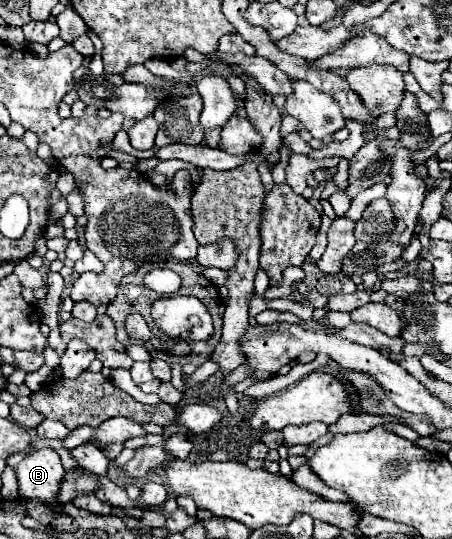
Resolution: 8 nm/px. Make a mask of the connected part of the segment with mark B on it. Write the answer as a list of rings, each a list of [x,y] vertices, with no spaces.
[[[42,447],[26,455],[16,467],[20,497],[40,499],[42,503],[56,503],[56,493],[64,477],[64,467],[54,449]]]

